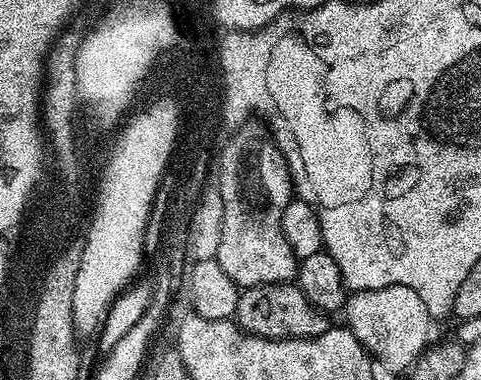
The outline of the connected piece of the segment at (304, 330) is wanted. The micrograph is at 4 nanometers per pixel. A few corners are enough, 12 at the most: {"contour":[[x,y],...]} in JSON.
{"contour":[[298,283],[242,289],[234,321],[270,340],[333,326]]}

